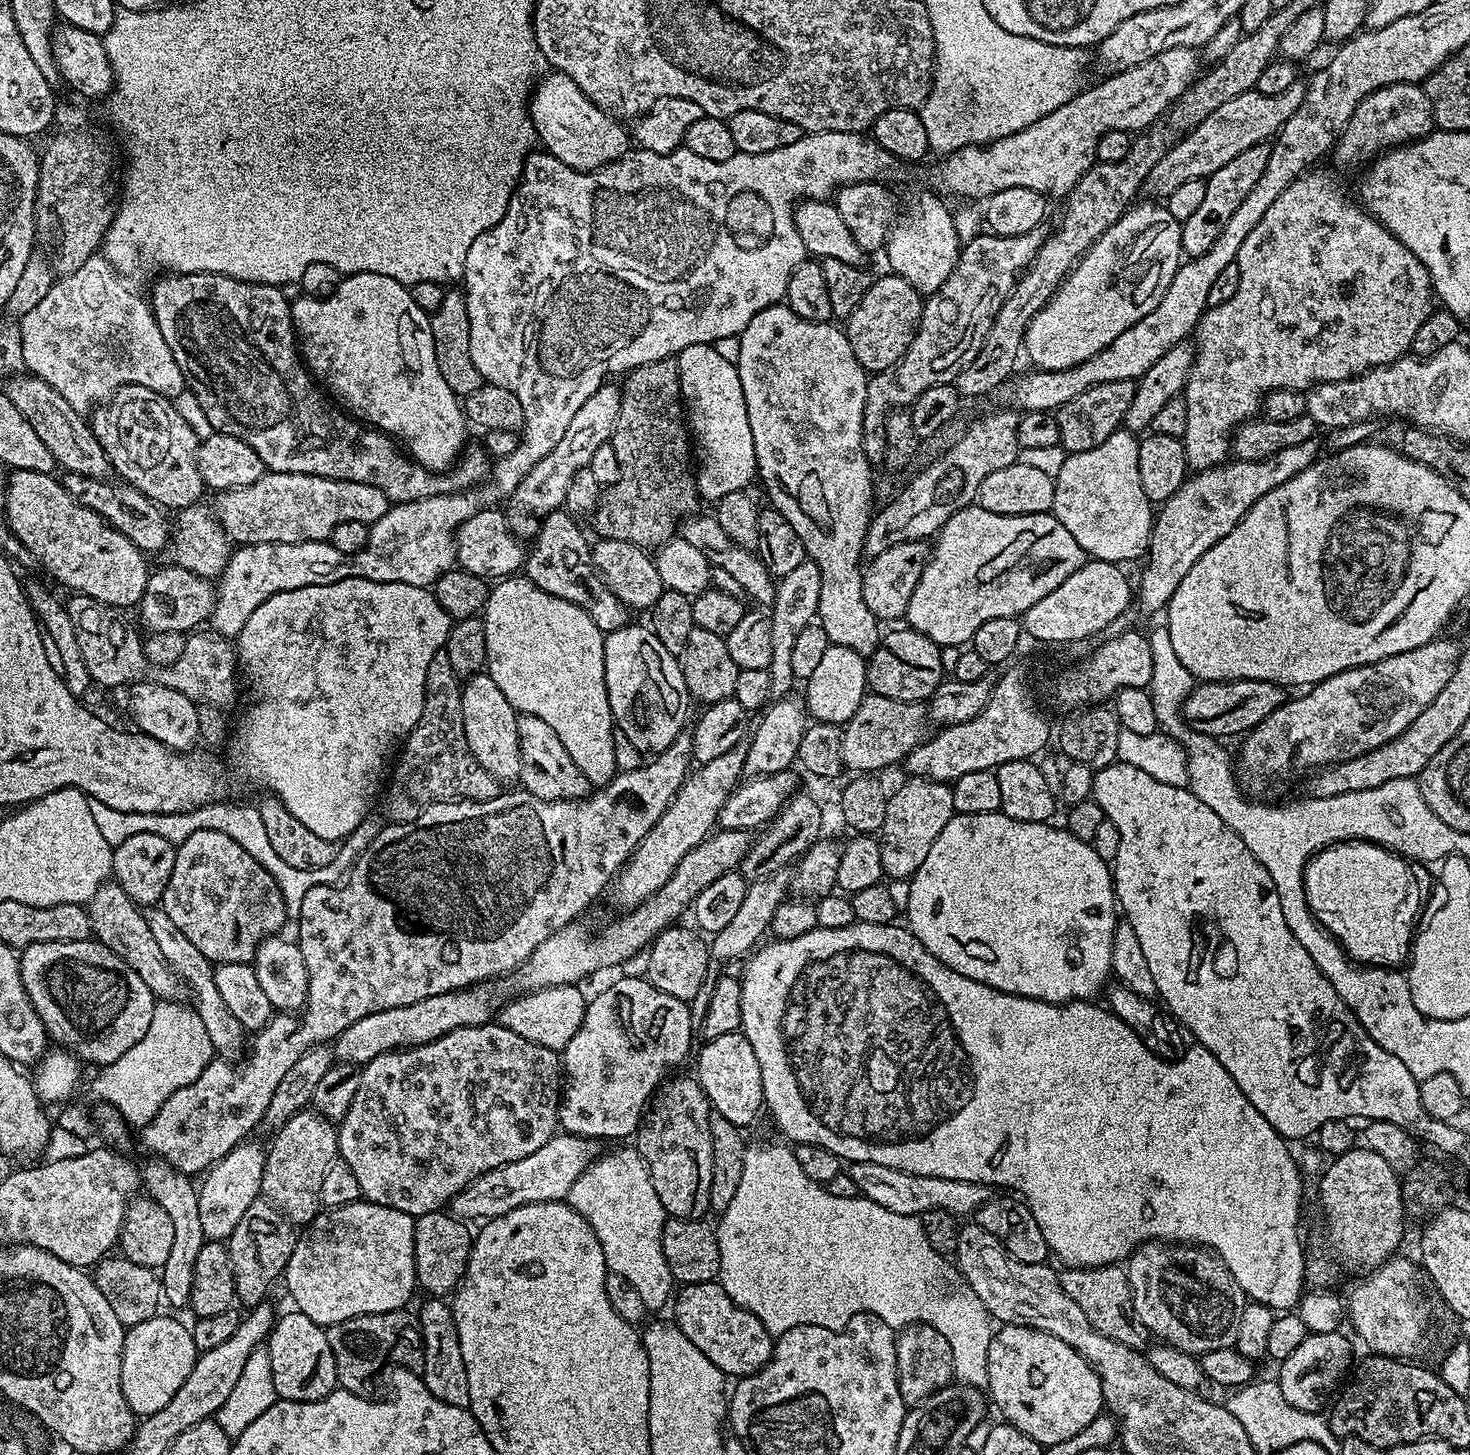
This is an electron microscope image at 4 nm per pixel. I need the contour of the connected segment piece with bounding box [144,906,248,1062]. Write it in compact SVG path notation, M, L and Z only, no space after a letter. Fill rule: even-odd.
M158 906L149 907L144 912L144 918L153 937L157 940L157 945L161 948L162 956L166 958L167 964L175 971L177 977L183 983L188 984L194 994L192 1007L202 1021L202 1026L206 1028L206 1034L210 1036L213 1051L223 1060L229 1062L239 1061L245 1053L248 1038L234 1014L226 1007L226 1002L219 996L218 986L214 983L213 974L215 967L211 960L208 960L198 946L190 943L190 938L183 934L182 930L171 921L163 908Z

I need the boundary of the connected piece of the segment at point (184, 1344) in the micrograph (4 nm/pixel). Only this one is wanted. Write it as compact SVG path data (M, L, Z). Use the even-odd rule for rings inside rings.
M160 1314L126 1331L122 1356L122 1390L132 1412L139 1417L157 1413L174 1398L193 1369L197 1358L191 1329L178 1320Z

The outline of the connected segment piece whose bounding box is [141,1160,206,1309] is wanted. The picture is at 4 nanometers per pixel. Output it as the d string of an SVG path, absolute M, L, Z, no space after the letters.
M150 1161L141 1169L143 1191L157 1204L166 1210L170 1223L174 1225L174 1242L170 1249L170 1258L166 1258L163 1268L159 1269L162 1300L172 1308L189 1307L192 1299L192 1283L194 1282L194 1262L198 1259L198 1250L205 1244L202 1230L202 1217L198 1215L198 1188L191 1177L170 1167L163 1161Z

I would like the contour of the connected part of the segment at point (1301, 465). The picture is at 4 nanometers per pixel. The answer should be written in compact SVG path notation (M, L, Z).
M1313 438L1306 442L1298 442L1298 446L1286 446L1286 450L1278 450L1278 454L1270 454L1270 458L1261 460L1233 459L1231 462L1221 464L1218 468L1189 475L1183 486L1159 505L1152 521L1152 537L1146 553L1148 568L1141 570L1140 588L1138 584L1138 604L1140 600L1141 610L1163 613L1167 609L1174 590L1178 590L1178 582L1182 582L1182 578L1190 574L1190 566L1194 566L1194 562L1198 562L1198 558L1202 558L1202 554L1206 554L1210 546L1222 542L1222 538L1226 538L1226 534L1230 534L1230 530L1238 526L1238 522L1250 511L1254 502L1258 502L1258 498L1266 498L1270 490L1278 490L1282 482L1290 482L1290 478L1302 474L1302 470L1316 463L1321 455L1318 441L1319 439Z

